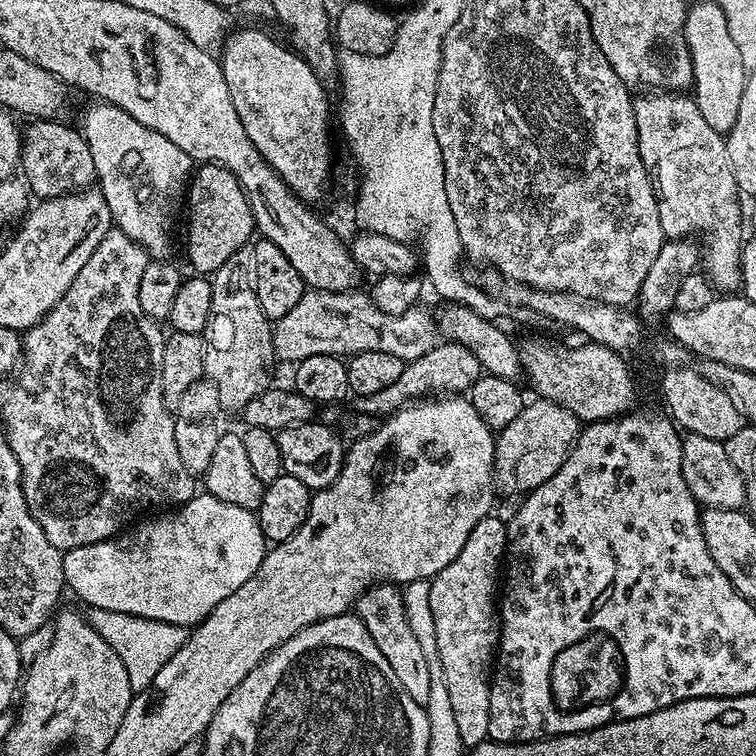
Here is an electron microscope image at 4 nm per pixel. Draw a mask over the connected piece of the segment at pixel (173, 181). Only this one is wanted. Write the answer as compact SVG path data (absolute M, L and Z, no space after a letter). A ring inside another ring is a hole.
M92 102L92 105L84 112L84 125L82 131L86 142L90 146L90 154L94 154L94 166L96 167L96 178L98 191L104 195L106 202L112 211L112 223L121 228L134 242L138 242L148 251L149 257L164 258L171 246L172 240L168 237L168 231L172 228L172 219L176 211L182 208L182 193L190 180L194 162L185 154L180 152L174 142L162 138L154 130L142 126L126 110L122 110L113 104L103 102Z

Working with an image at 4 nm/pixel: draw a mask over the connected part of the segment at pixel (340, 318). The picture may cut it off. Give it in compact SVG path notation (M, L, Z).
M309 289L299 300L297 306L290 310L289 314L275 321L273 325L272 341L275 344L275 352L279 361L297 364L314 354L330 354L341 358L356 355L359 352L370 350L381 351L384 354L393 354L396 358L402 358L405 363L417 360L426 354L438 342L438 322L430 313L413 306L403 315L386 314L378 309L369 293L362 290L351 292L328 292Z

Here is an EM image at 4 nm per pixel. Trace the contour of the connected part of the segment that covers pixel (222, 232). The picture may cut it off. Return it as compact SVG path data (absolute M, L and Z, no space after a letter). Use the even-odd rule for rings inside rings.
M201 163L195 169L186 188L186 212L187 208L188 260L192 263L193 273L216 272L218 266L222 266L222 262L230 258L230 254L245 247L253 239L256 223L252 217L250 202L238 178L222 166Z

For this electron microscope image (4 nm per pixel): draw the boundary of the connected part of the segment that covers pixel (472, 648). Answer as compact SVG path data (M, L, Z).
M490 514L470 530L466 546L446 570L433 576L428 588L428 608L432 611L432 636L438 658L442 658L442 674L446 690L450 693L450 702L454 710L454 719L458 734L462 737L465 749L471 750L488 739L490 730L490 681L494 675L494 657L498 651L498 581L502 576L502 561L508 550L508 526L496 514Z

